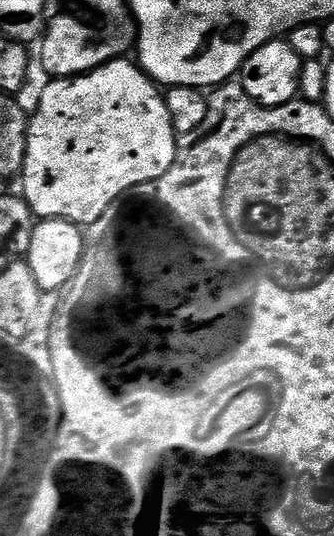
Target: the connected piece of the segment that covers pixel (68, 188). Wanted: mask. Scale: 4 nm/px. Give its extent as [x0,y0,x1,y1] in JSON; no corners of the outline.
[21,60,177,227]

